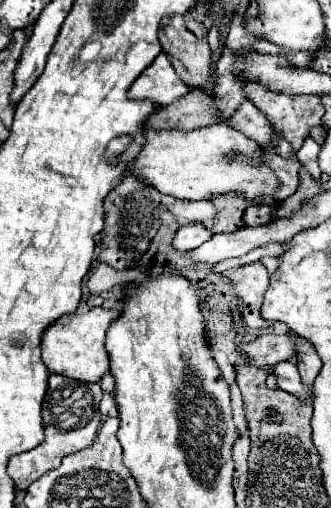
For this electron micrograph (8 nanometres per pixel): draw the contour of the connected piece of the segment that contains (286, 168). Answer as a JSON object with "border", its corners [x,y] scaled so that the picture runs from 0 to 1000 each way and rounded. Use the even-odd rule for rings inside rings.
{"border":[[[807,295],[801,299],[801,315],[813,319],[813,327],[831,335],[831,343],[843,346],[849,354],[849,370],[831,378],[825,390],[813,394],[795,394],[801,402],[825,402],[825,398],[849,398],[861,394],[867,386],[879,386],[891,374],[897,374],[897,339],[903,339],[903,319],[891,315],[855,315],[849,307],[831,303],[831,295]]]}

